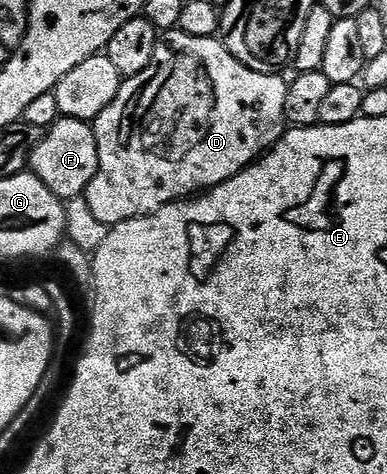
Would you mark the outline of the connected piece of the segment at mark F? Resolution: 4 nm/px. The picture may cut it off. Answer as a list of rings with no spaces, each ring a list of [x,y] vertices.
[[[59,118],[52,127],[45,129],[42,140],[32,150],[28,168],[63,202],[83,195],[98,169],[98,147],[93,127],[85,120]]]

